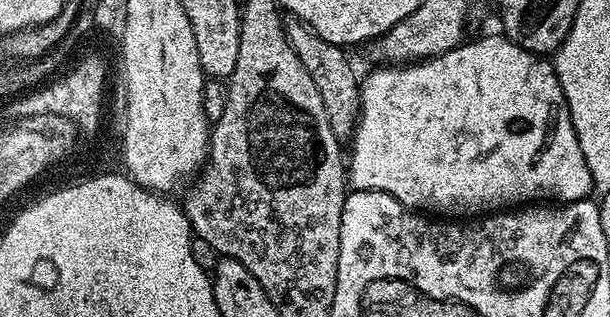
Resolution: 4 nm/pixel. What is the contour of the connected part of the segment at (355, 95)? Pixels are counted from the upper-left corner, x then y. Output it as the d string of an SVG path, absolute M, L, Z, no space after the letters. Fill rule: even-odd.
M290 20L286 22L288 44L300 56L300 64L304 64L308 76L316 84L316 92L320 92L320 100L324 100L324 112L328 112L328 124L332 132L340 140L346 140L354 133L358 125L358 111L362 105L362 91L359 75L354 75L354 66L346 59L347 51L343 47L324 40L312 27L304 22Z

